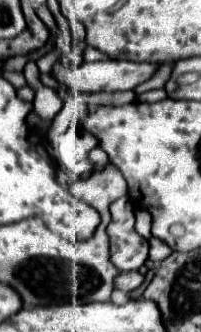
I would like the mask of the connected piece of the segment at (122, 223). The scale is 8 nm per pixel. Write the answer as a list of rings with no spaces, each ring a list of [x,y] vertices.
[[[121,197],[111,205],[113,221],[107,227],[111,239],[111,261],[121,271],[139,269],[149,255],[149,241],[135,231],[133,205],[129,197]]]

